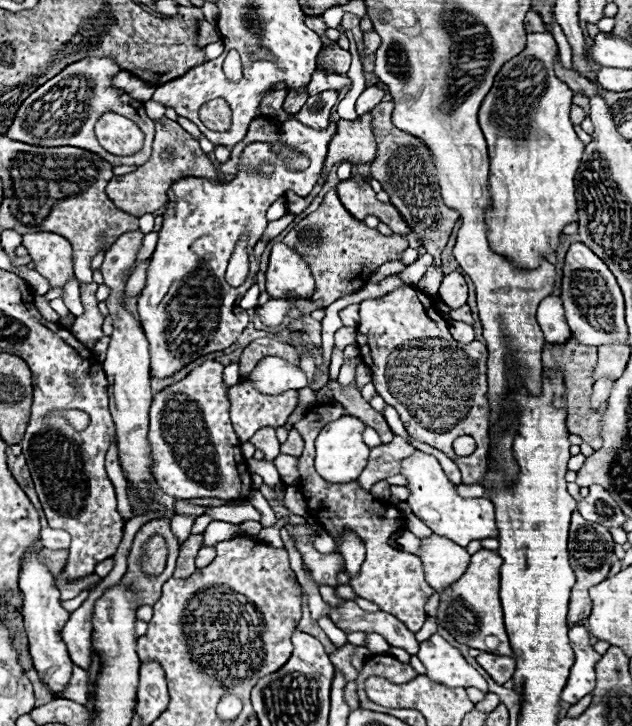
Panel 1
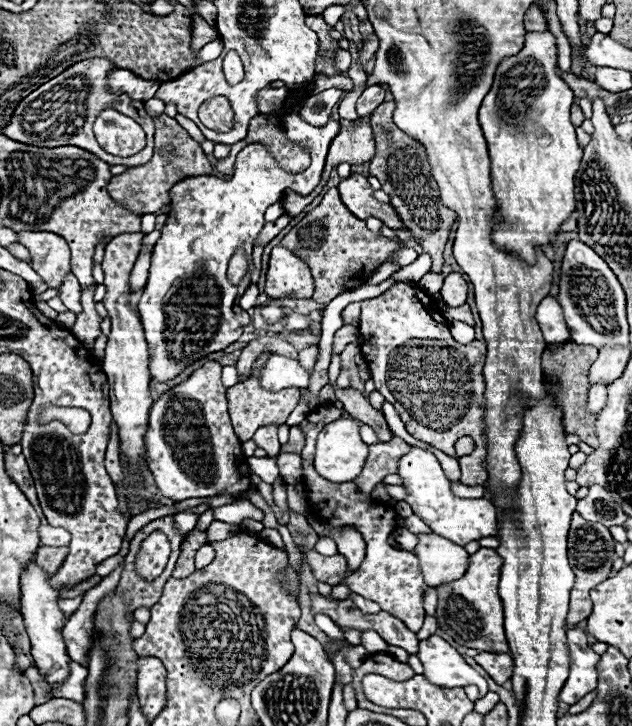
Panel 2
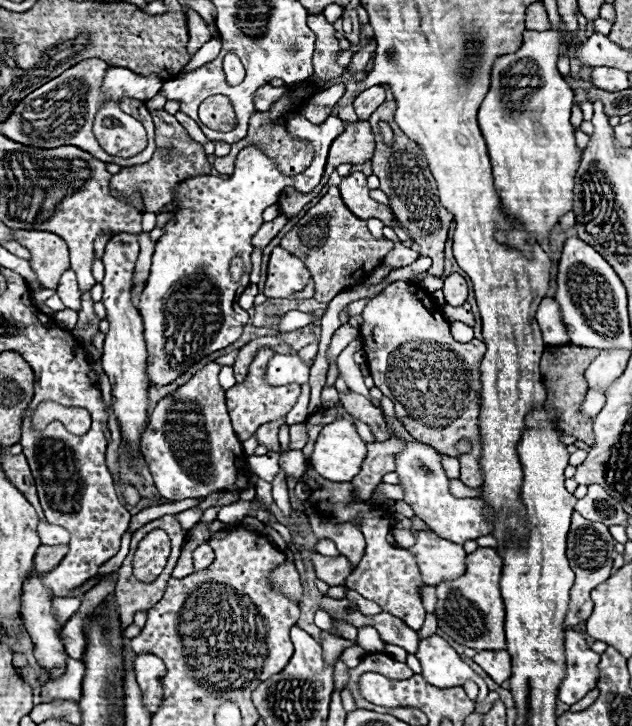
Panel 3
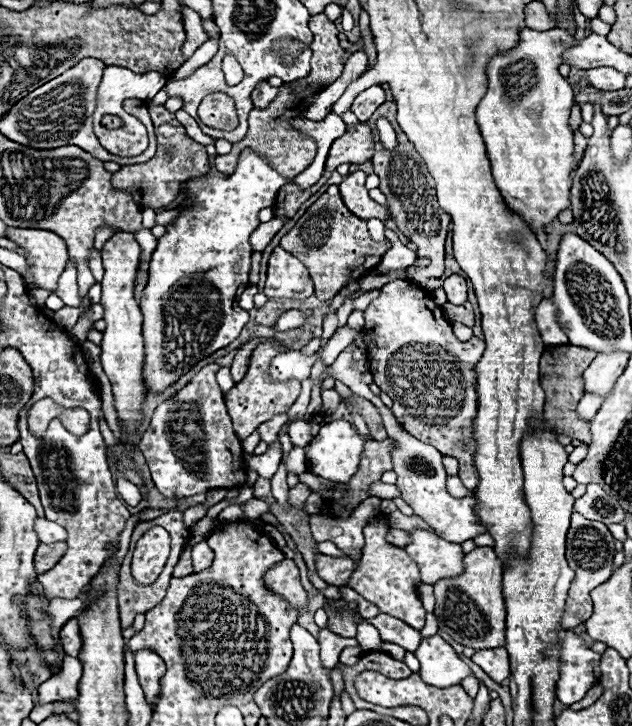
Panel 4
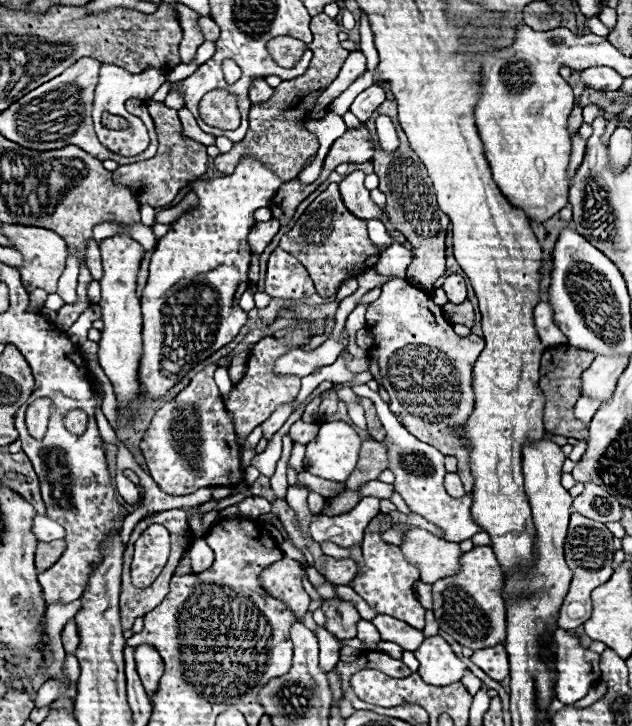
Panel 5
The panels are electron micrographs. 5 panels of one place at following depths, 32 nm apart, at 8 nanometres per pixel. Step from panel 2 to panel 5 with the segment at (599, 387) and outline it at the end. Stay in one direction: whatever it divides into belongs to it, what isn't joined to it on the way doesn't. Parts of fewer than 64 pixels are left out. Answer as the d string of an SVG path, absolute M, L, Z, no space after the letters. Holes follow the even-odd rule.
M582 396L578 402L576 402L576 408L574 408L574 414L576 418L580 418L580 422L588 424L592 420L592 416L596 414L596 410L600 408L600 400L596 398L586 398Z

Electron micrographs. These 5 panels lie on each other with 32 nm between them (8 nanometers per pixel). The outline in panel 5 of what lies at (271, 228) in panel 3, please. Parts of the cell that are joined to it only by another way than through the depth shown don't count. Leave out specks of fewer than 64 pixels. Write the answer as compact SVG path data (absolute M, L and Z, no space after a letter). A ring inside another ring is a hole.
M270 220L270 222L258 222L256 230L252 230L252 234L248 236L248 244L252 248L252 252L262 254L264 248L270 244L272 236L278 232L280 222L278 220Z

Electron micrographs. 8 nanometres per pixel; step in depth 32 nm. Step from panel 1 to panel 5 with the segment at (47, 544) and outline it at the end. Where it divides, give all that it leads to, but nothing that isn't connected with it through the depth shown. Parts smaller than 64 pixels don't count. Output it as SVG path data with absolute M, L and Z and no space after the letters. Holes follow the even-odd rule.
M36 514L32 532L36 534L36 538L40 542L54 542L54 540L60 540L66 536L66 530L58 522L50 520L46 514Z

